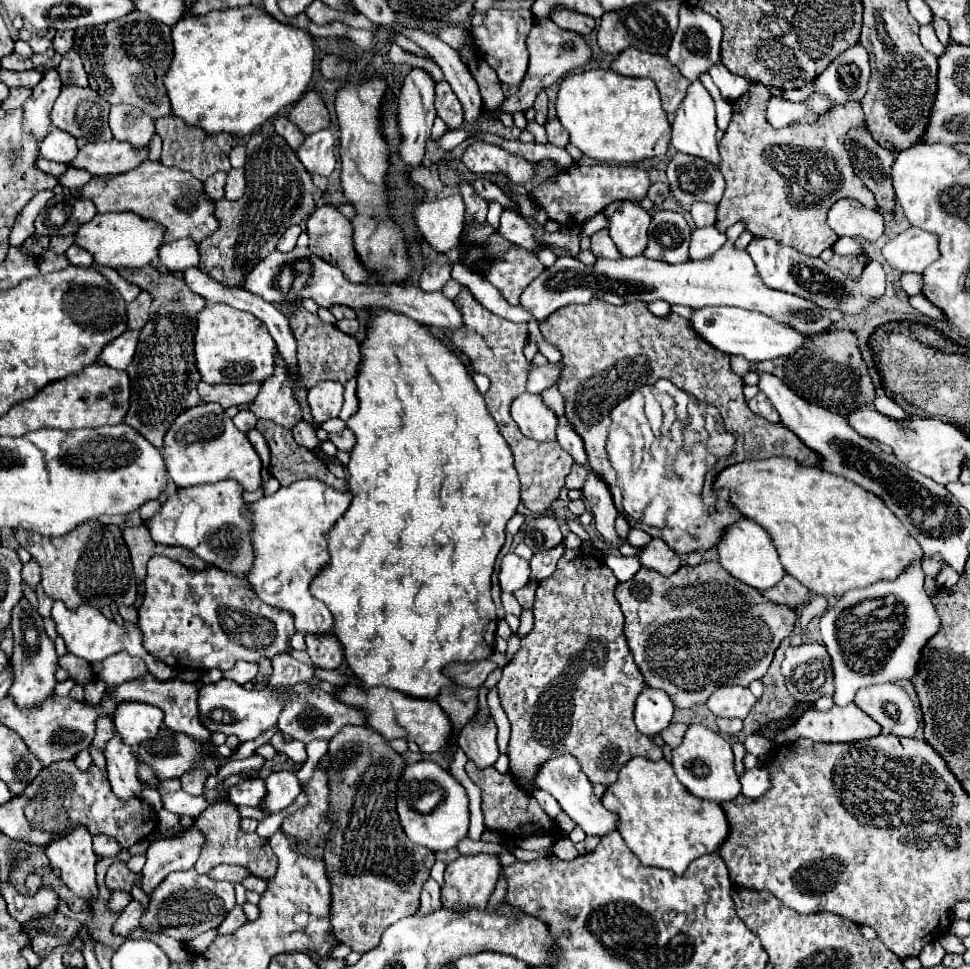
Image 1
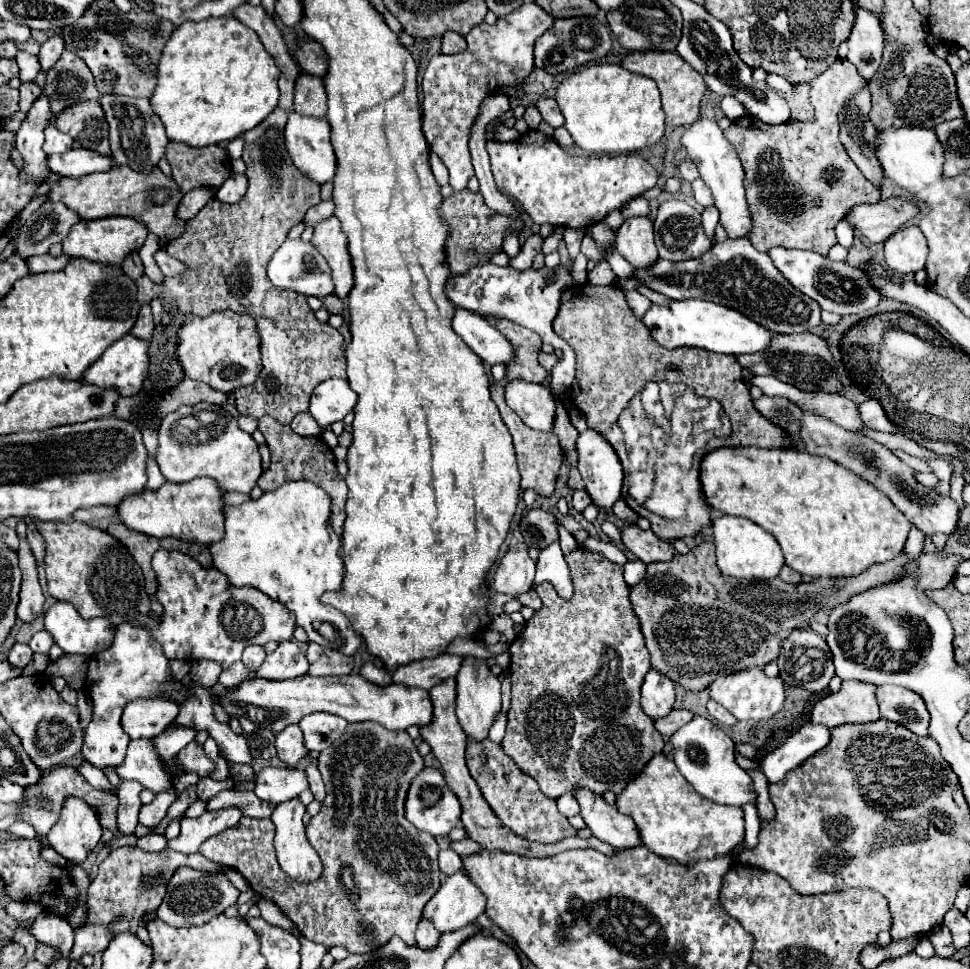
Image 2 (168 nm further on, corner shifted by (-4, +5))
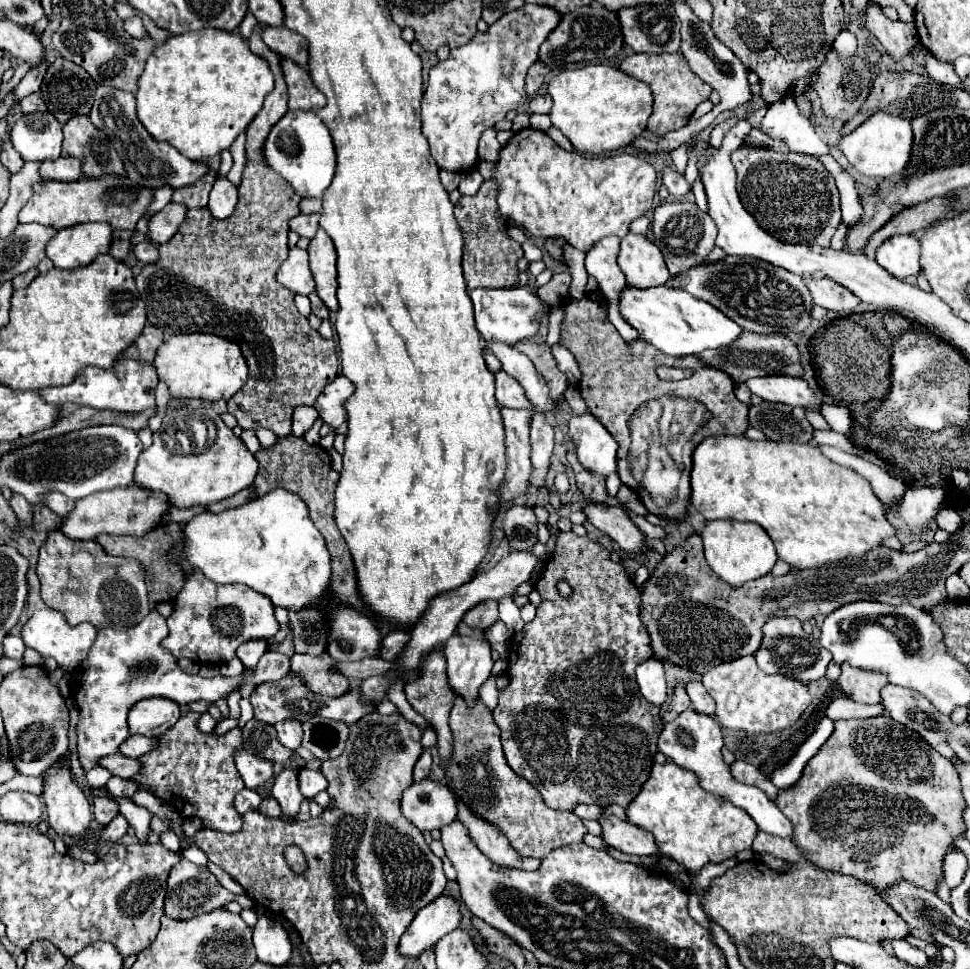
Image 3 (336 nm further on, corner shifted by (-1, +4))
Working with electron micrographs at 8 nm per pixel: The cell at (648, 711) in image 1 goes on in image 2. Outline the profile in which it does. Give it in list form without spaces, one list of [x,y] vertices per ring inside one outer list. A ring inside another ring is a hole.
[[[650,670],[642,684],[642,700],[640,700],[642,712],[652,720],[664,718],[672,712],[674,700],[676,692],[672,680],[668,680],[664,674],[656,670]]]

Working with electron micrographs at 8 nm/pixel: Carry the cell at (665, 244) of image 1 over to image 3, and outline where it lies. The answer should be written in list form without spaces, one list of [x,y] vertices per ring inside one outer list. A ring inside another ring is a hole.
[[[677,201],[677,203],[663,203],[653,211],[653,235],[655,245],[661,249],[667,269],[671,275],[683,273],[695,265],[699,265],[715,247],[717,227],[713,225],[713,219],[701,211],[695,203],[689,201]]]

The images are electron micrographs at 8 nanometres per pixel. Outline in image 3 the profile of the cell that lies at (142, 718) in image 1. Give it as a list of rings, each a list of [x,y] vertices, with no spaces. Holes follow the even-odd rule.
[[[165,697],[141,699],[129,711],[129,731],[133,735],[161,737],[177,723],[179,717],[181,709],[175,701],[169,701]]]

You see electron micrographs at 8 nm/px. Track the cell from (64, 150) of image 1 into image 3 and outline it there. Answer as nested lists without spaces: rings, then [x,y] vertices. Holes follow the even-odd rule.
[[[49,111],[21,115],[11,127],[11,145],[23,161],[57,159],[61,141],[61,123]]]

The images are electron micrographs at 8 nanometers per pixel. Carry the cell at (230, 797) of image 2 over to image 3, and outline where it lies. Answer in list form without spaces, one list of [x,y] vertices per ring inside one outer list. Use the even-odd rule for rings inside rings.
[[[265,797],[263,803],[259,805],[259,811],[269,815],[269,817],[283,817],[283,811],[281,811],[281,805],[277,803],[275,797]]]

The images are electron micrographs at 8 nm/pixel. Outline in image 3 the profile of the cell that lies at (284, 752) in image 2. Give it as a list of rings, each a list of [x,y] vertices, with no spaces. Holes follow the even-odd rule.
[[[287,719],[287,721],[281,721],[275,725],[277,729],[277,735],[279,735],[279,741],[295,751],[299,745],[301,745],[301,737],[303,737],[303,729],[301,729],[301,721],[297,719]]]

